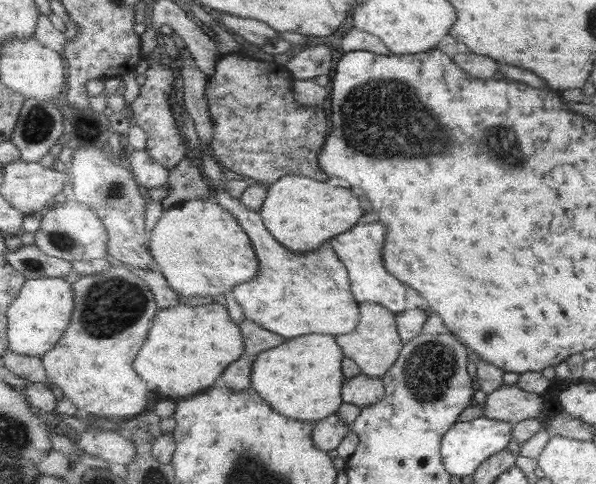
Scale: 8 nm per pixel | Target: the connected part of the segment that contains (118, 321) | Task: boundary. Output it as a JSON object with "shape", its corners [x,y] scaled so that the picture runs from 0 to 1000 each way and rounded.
{"shape":[[[200,543],[188,550],[188,556],[178,562],[134,570],[134,581],[128,583],[121,595],[124,595],[126,634],[117,676],[111,682],[107,694],[101,700],[101,707],[87,719],[86,725],[81,725],[77,733],[69,738],[82,777],[82,789],[94,793],[94,798],[107,810],[109,822],[121,831],[136,855],[159,855],[161,860],[166,860],[169,868],[188,868],[191,874],[208,874],[210,870],[228,862],[232,855],[238,855],[238,851],[245,849],[247,841],[252,841],[255,833],[248,831],[248,789],[242,789],[242,785],[228,773],[228,764],[221,760],[221,748],[228,744],[228,736],[232,736],[238,711],[242,711],[245,698],[248,698],[255,657],[258,657],[262,645],[268,640],[260,618],[260,607],[255,605],[255,599],[242,579],[237,579],[228,570],[211,548]]]}

